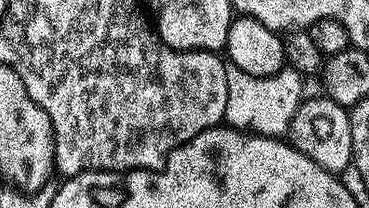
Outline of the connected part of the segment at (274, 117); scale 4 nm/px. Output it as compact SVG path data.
M231 61L225 62L226 84L229 86L226 99L224 121L240 130L248 130L256 135L280 137L290 131L291 122L295 117L305 93L303 93L304 77L295 68L285 66L275 75L257 78L246 74Z

